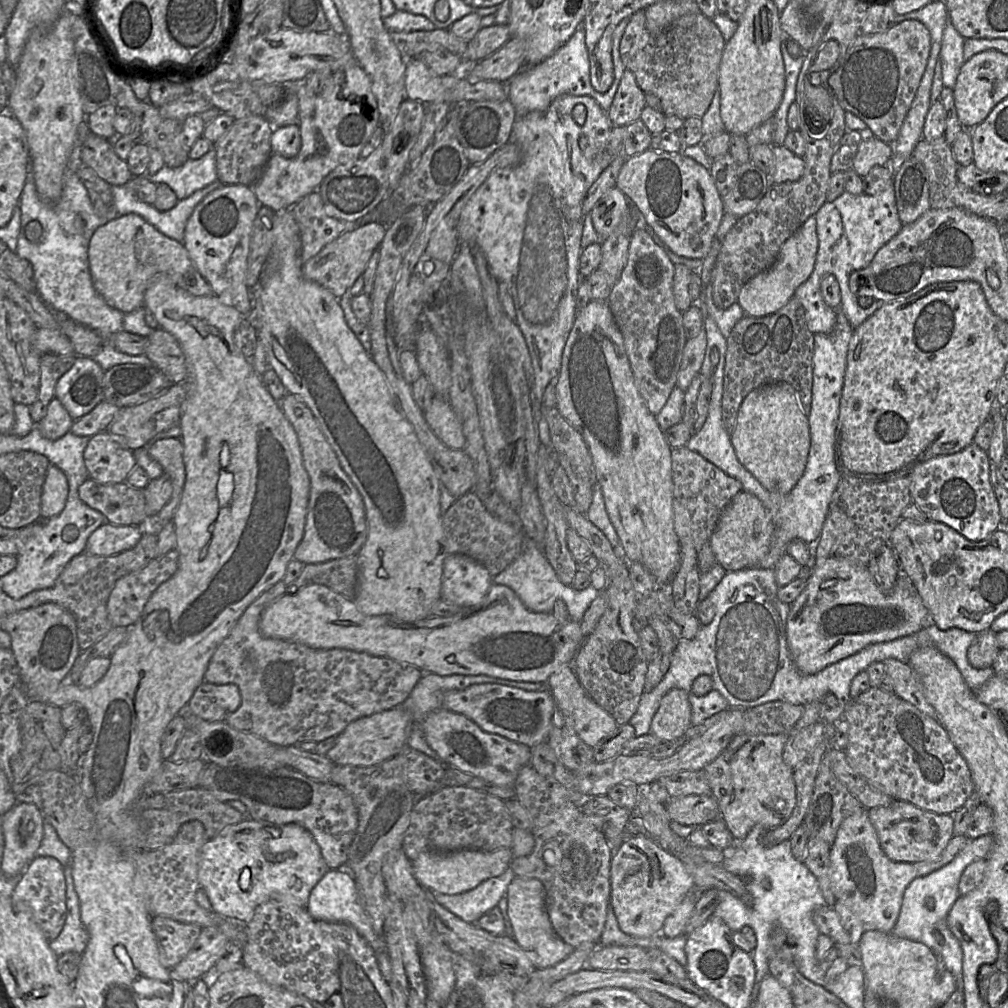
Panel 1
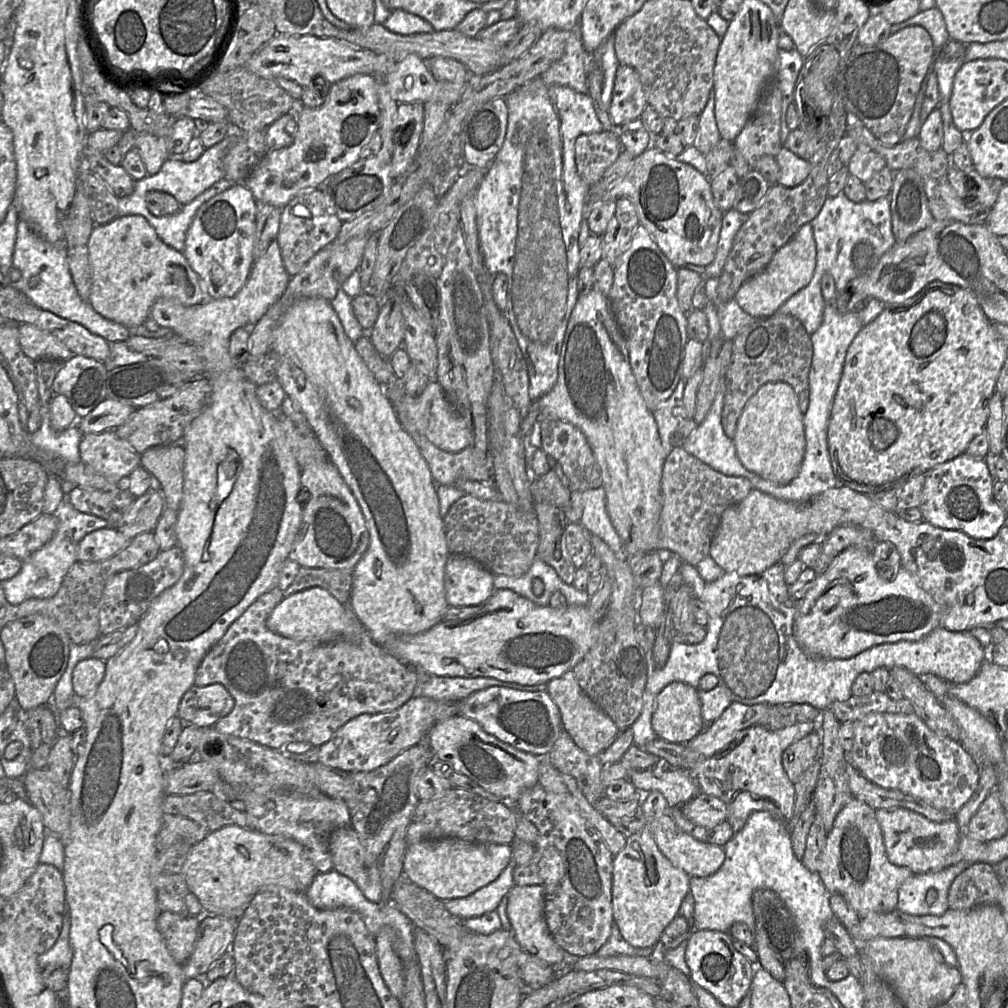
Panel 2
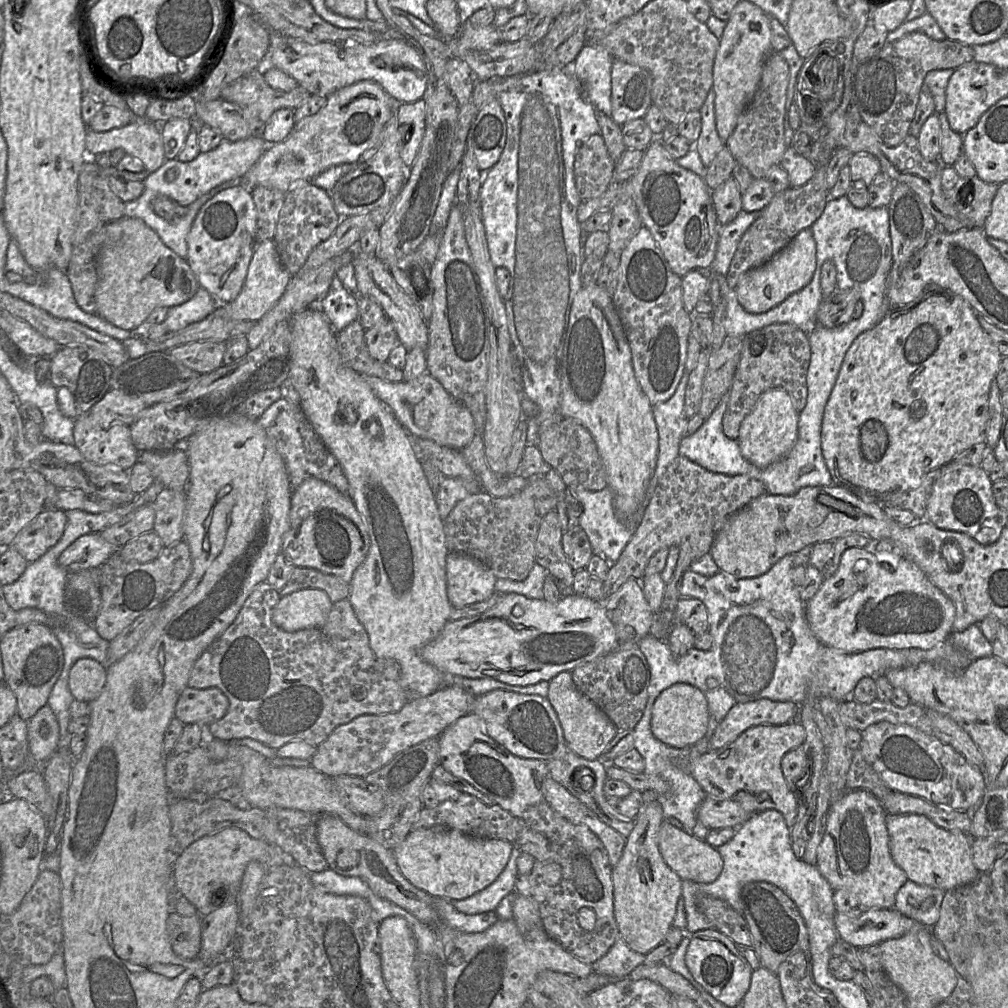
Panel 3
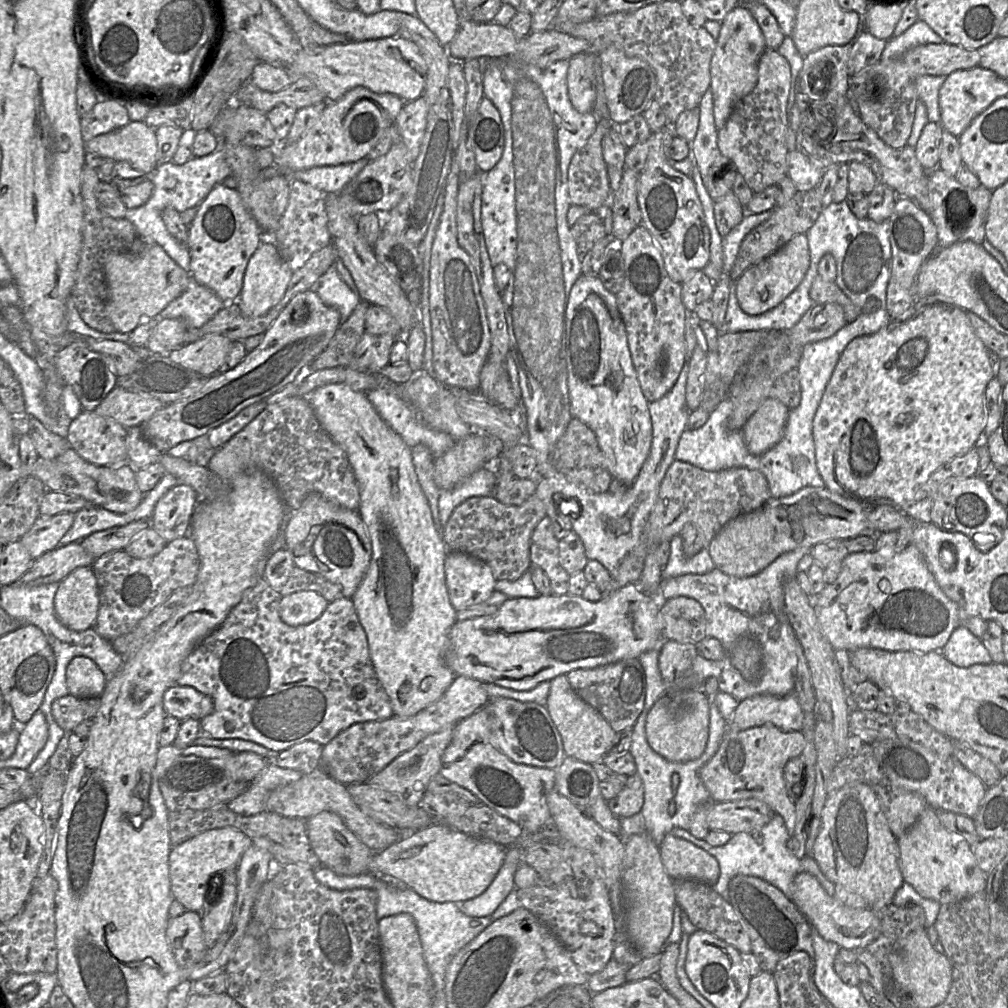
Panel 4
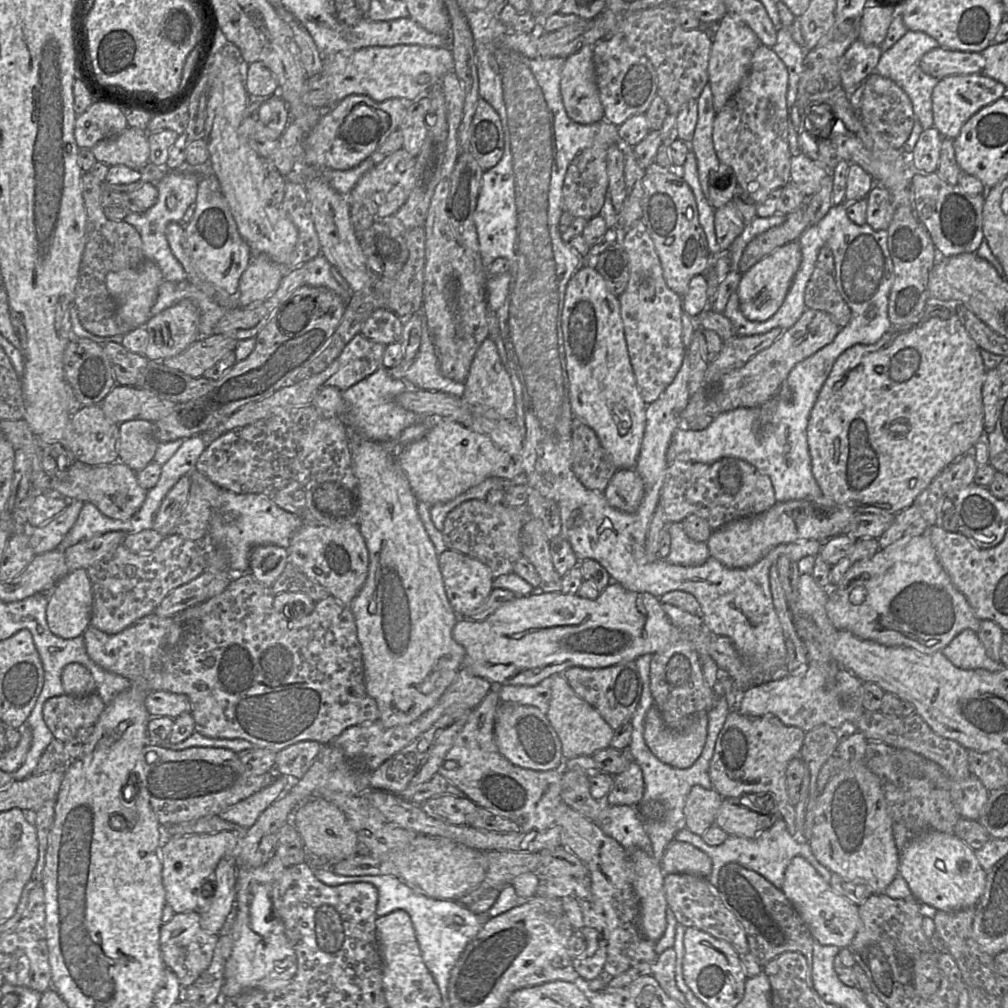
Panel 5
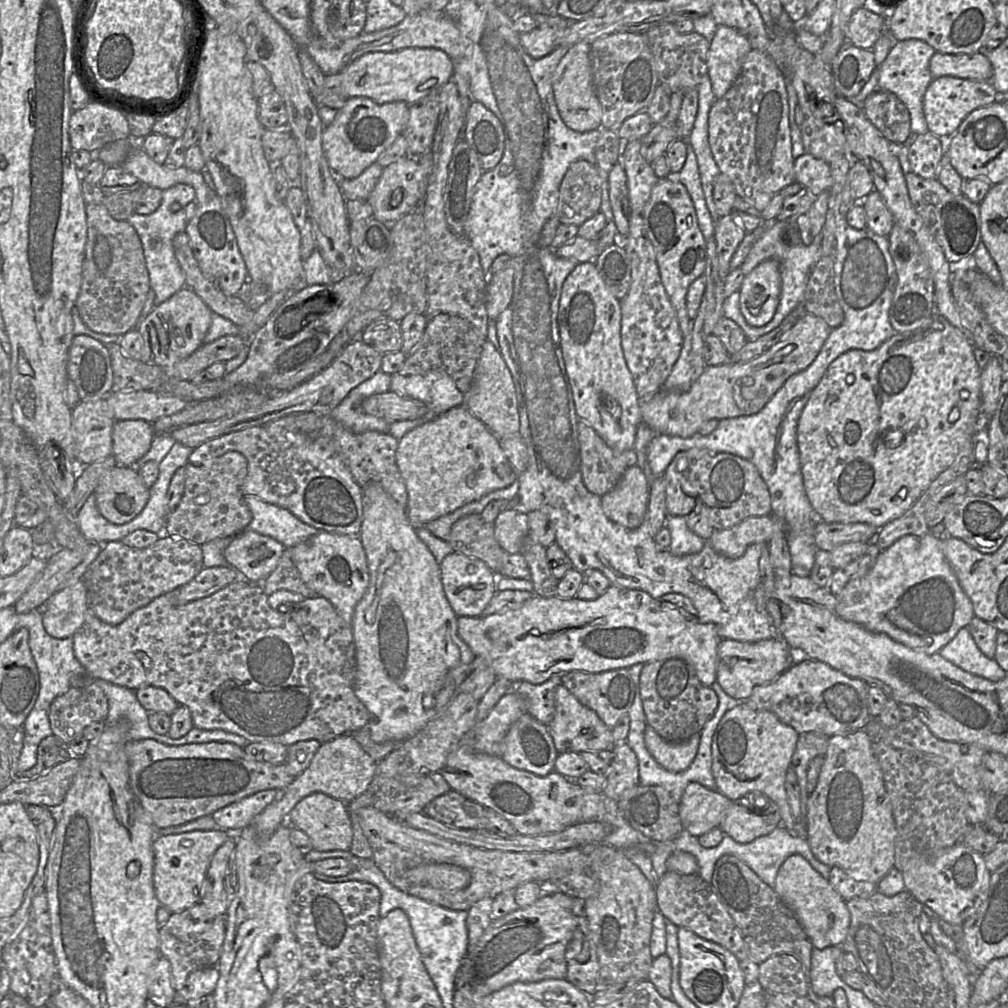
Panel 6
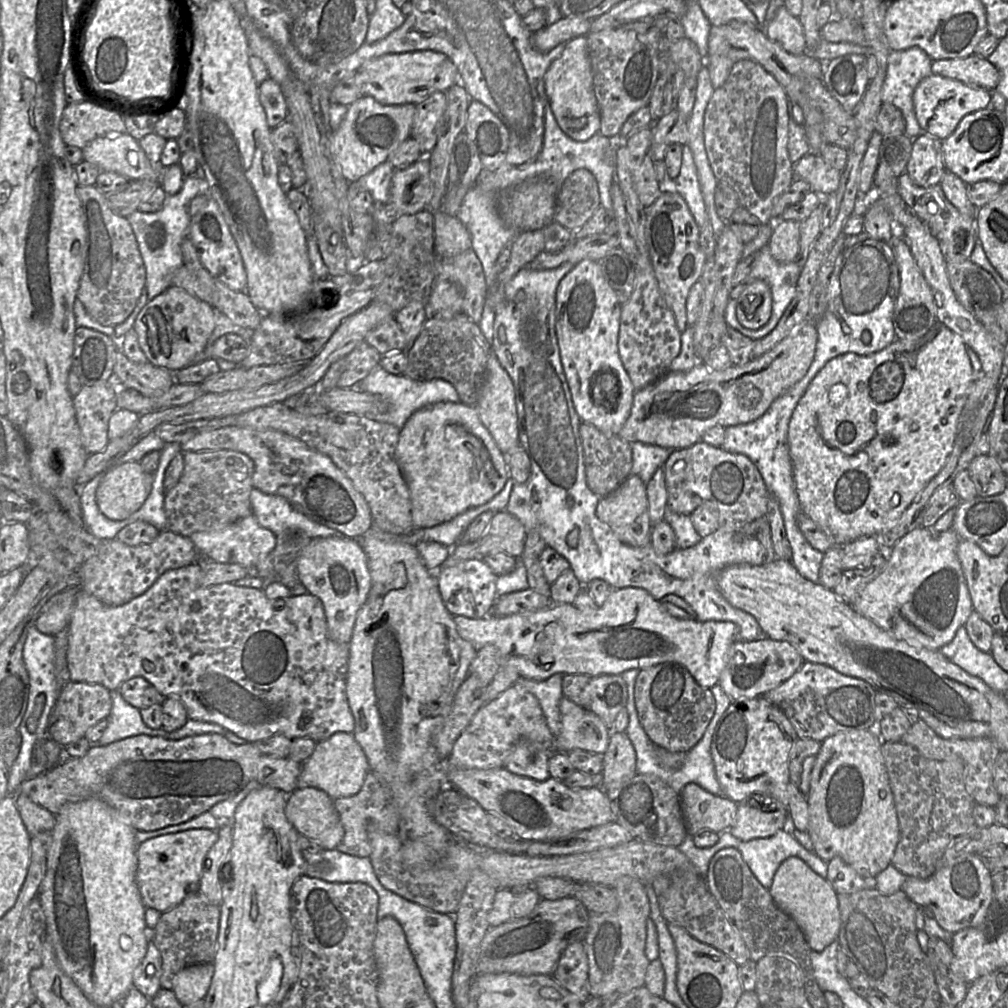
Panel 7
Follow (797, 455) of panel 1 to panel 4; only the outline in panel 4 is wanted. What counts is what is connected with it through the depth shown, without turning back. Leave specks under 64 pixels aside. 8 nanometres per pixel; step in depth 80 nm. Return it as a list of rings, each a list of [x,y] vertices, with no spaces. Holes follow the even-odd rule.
[[[776,399],[765,400],[746,422],[742,433],[748,451],[762,455],[782,438],[789,408]]]

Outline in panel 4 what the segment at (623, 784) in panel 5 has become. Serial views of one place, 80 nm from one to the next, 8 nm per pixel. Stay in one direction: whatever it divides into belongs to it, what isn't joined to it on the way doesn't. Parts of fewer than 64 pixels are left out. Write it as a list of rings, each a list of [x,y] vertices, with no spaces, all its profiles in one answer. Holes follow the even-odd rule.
[[[638,773],[628,776],[618,795],[607,801],[607,806],[618,818],[640,814],[644,803],[643,783]]]

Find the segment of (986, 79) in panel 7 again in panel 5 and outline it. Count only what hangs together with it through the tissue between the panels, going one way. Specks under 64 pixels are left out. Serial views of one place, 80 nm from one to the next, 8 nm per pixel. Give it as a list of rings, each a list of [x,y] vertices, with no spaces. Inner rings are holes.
[[[937,47],[920,60],[922,71],[937,79],[952,75],[982,73],[986,60],[980,52],[962,52]]]

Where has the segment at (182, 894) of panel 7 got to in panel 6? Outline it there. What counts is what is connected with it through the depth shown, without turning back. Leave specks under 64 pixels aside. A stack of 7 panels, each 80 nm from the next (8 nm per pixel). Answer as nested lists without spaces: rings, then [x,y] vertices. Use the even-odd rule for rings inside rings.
[[[196,830],[181,834],[163,835],[155,839],[152,845],[154,853],[153,884],[160,907],[165,908],[172,914],[183,912],[200,903],[200,891],[211,858],[216,850],[222,846],[230,836],[234,836],[235,838],[234,834],[225,830]]]

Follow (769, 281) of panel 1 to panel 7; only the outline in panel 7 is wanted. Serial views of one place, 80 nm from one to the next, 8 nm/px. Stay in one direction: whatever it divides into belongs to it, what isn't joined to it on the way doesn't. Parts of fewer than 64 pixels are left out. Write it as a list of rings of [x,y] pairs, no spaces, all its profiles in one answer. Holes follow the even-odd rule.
[[[763,280],[746,284],[736,304],[736,317],[745,328],[757,330],[770,319],[772,312],[771,289]]]

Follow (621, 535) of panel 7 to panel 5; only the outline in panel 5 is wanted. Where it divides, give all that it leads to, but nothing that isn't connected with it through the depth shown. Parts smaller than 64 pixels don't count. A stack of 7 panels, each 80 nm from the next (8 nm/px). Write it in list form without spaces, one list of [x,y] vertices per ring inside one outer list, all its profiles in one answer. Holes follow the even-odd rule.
[[[635,468],[619,469],[605,492],[609,505],[625,513],[638,510],[644,497],[644,484]]]

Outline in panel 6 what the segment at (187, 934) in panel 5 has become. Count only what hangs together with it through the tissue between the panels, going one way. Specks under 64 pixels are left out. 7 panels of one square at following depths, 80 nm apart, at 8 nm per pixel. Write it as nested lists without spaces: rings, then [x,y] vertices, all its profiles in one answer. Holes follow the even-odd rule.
[[[200,904],[180,913],[172,913],[167,922],[159,928],[159,951],[170,963],[171,984],[175,991],[185,986],[188,976],[206,967],[215,967],[225,936],[225,917],[210,918]]]

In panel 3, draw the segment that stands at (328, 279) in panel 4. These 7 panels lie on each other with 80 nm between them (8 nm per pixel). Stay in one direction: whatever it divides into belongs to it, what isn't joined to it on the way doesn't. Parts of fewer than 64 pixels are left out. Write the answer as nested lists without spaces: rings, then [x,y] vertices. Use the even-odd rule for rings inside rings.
[[[337,276],[333,278],[328,293],[314,306],[323,311],[336,333],[359,316],[358,297],[347,291]]]

